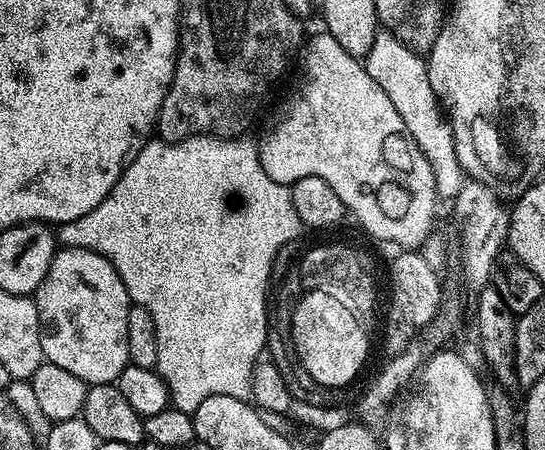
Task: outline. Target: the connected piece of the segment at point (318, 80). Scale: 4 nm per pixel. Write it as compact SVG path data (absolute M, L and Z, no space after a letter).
M319 32L305 39L302 43L302 49L296 58L296 70L298 66L298 75L294 78L294 87L290 90L290 95L286 98L286 107L282 110L282 115L278 118L278 123L274 126L271 134L266 134L262 142L257 143L260 164L272 180L276 180L285 186L293 186L296 180L304 180L304 176L320 176L320 180L328 180L328 184L340 196L340 200L346 205L347 215L355 218L368 233L374 238L379 238L382 242L395 242L398 248L421 248L434 230L434 213L438 210L440 199L436 192L436 176L432 176L432 164L428 164L428 156L420 152L416 140L412 140L412 132L404 128L404 120L400 120L400 112L392 105L392 100L388 100L388 92L368 76L365 65L359 59L353 58L344 48L340 48L340 43L332 35Z

